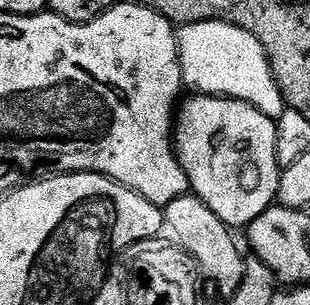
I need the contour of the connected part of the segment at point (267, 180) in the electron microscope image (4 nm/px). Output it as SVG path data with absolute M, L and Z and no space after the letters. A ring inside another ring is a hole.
M193 95L190 101L182 100L179 105L179 112L175 117L175 152L177 160L180 161L183 171L189 180L189 188L219 219L230 227L248 227L259 215L263 215L268 209L273 208L278 200L281 191L282 167L277 162L277 123L274 118L263 115L255 106L246 104L245 101L235 101L231 97L210 97L208 95Z

